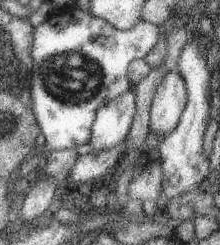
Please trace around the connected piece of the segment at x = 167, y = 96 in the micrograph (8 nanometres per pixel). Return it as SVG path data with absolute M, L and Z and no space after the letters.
M179 68L169 72L157 88L153 106L151 106L151 130L161 132L163 136L171 136L179 122L183 120L183 112L189 102L189 88L185 76L181 76Z

